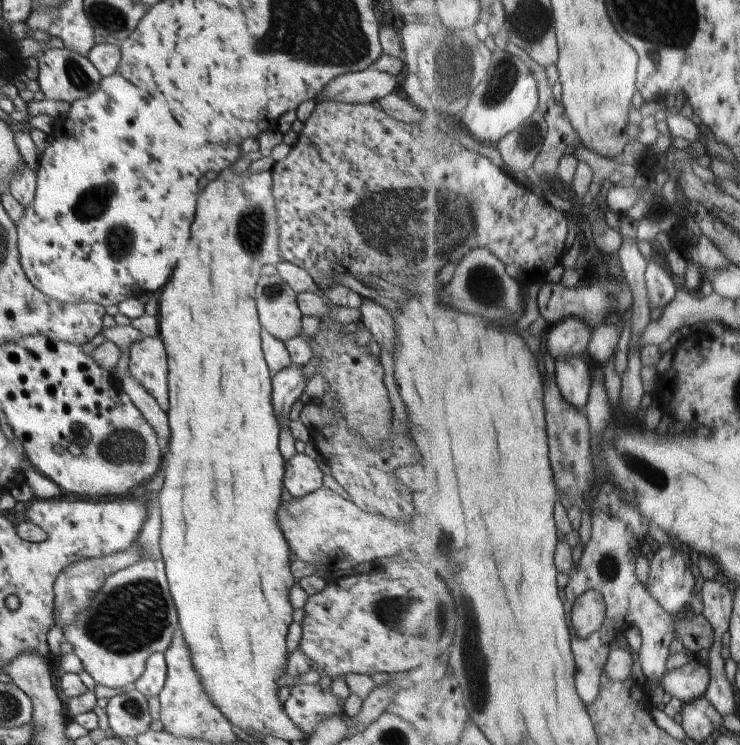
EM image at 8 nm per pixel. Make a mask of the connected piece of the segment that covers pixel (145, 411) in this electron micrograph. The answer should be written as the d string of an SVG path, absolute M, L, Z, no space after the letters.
M131 374L124 376L121 382L121 388L132 400L132 403L140 410L144 419L152 426L157 435L157 442L162 446L162 453L166 454L169 444L169 425L167 414L164 413L156 403L156 400L135 380Z

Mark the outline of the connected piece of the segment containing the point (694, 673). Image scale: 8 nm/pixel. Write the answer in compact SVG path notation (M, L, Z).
M694 660L679 670L669 671L660 684L673 697L688 704L707 696L713 680L710 665Z

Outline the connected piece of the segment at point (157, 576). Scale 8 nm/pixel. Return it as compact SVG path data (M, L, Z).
M162 558L141 559L108 577L89 606L65 626L65 642L72 645L96 685L122 689L133 686L144 673L148 658L153 653L166 653L180 630L168 590Z

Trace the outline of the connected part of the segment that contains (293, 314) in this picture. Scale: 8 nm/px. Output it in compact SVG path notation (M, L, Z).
M278 274L275 276L261 276L256 282L256 307L258 316L260 316L261 327L282 342L300 336L303 315L297 304L297 294Z

